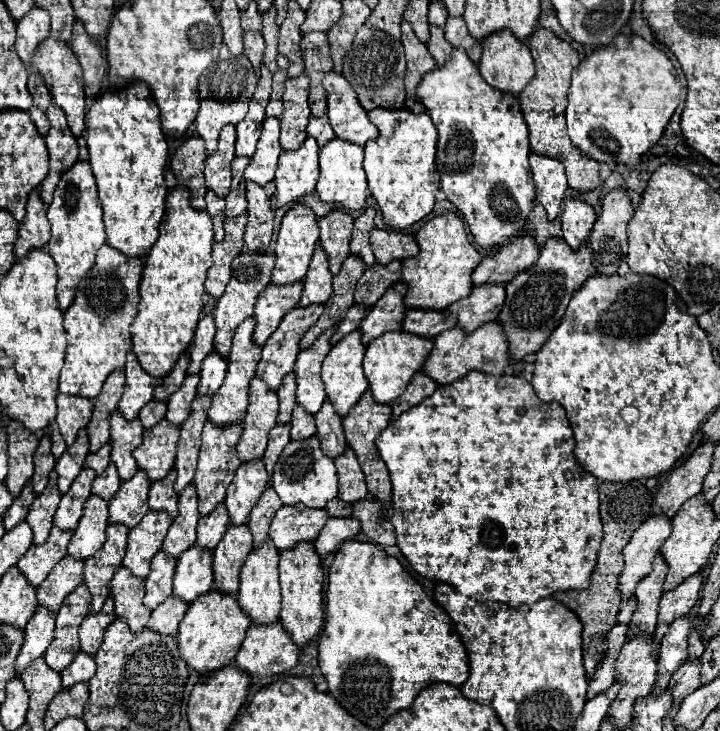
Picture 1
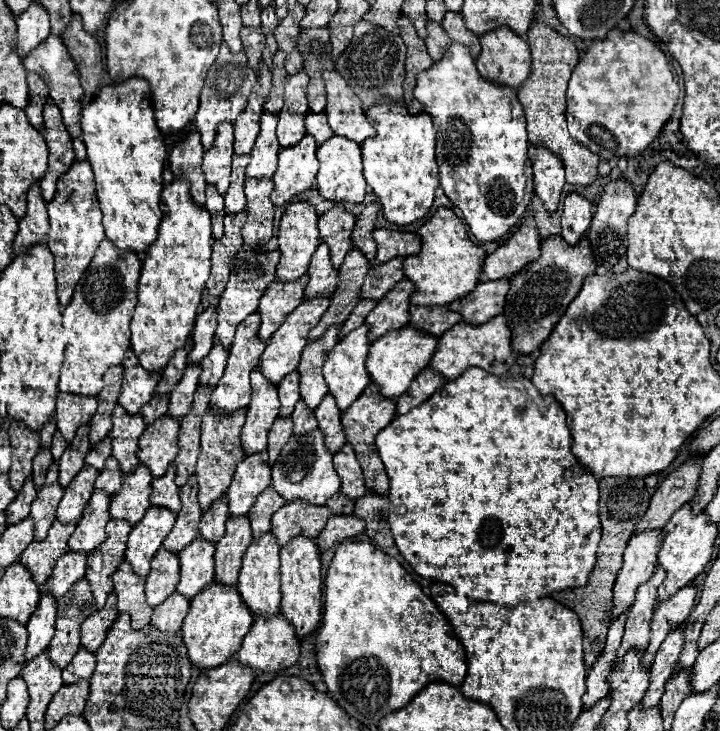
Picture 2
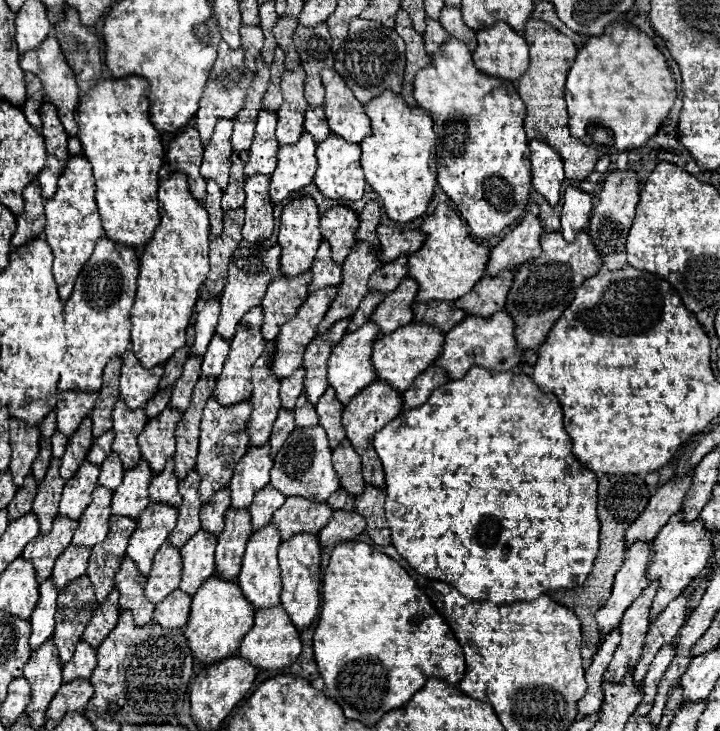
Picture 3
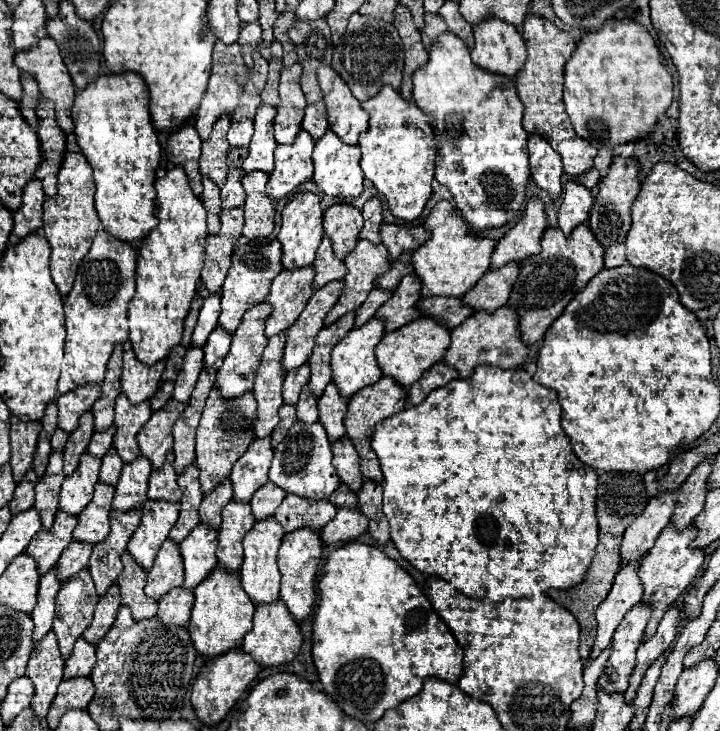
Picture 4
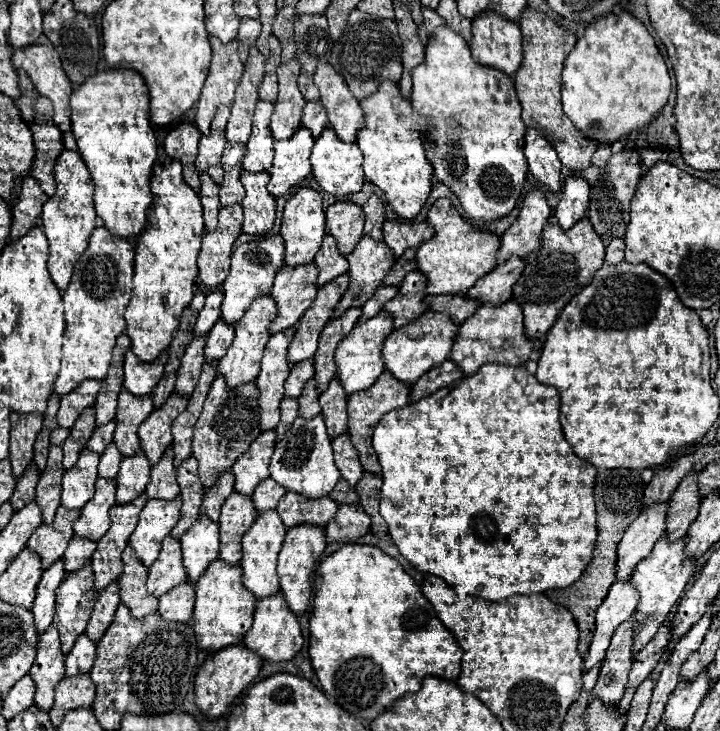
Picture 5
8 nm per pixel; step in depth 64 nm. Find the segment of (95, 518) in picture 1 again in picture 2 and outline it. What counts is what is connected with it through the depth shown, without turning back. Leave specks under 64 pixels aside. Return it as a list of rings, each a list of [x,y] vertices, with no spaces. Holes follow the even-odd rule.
[[[96,490],[90,498],[90,502],[84,508],[84,514],[74,530],[74,534],[68,540],[68,546],[72,552],[92,552],[98,544],[106,540],[106,524],[110,520],[110,496],[102,490]]]

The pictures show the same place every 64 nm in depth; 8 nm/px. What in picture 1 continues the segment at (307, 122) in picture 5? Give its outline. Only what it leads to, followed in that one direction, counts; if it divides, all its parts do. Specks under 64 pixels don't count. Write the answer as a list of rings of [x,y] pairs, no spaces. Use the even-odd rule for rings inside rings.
[[[310,116],[306,132],[308,132],[308,136],[318,140],[318,146],[324,146],[326,142],[330,142],[334,138],[334,130],[330,128],[326,116]]]

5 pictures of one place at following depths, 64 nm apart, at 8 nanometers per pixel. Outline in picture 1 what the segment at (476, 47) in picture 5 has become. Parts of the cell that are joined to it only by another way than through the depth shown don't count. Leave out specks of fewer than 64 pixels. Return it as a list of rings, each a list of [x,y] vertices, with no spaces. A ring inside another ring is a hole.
[[[498,30],[482,40],[484,52],[478,62],[484,80],[502,90],[518,94],[534,76],[530,48],[512,36],[510,30]]]

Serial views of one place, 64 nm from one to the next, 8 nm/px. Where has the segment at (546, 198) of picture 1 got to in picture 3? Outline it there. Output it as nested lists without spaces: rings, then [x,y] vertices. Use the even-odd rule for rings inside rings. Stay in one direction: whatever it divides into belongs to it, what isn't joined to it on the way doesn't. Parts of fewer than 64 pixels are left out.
[[[530,140],[528,146],[532,164],[532,184],[540,194],[544,194],[550,206],[556,206],[564,180],[562,158],[542,140]]]

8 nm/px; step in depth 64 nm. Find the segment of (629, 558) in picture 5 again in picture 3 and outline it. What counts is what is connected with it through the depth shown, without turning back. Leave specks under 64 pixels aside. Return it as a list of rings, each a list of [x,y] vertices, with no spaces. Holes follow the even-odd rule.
[[[690,476],[674,478],[662,488],[658,488],[658,492],[650,498],[642,516],[638,516],[638,520],[626,530],[624,536],[626,548],[630,548],[630,544],[636,542],[652,542],[656,534],[662,530],[662,526],[666,526],[670,516],[680,510],[688,488],[690,488]]]

